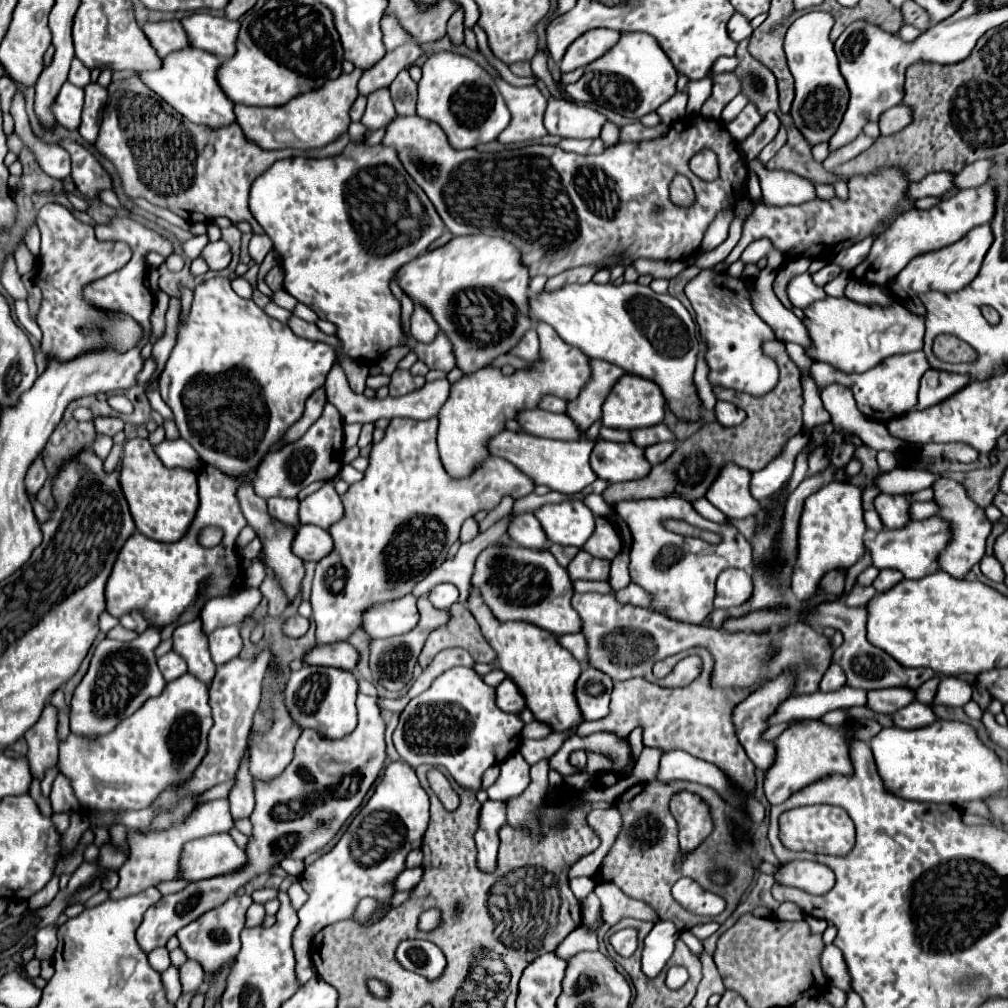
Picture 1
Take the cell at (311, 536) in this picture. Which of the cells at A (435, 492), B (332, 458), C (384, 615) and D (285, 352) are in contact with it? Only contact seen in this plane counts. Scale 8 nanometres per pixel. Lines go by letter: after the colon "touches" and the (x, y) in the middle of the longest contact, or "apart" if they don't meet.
A: touches (332, 545)
B: apart
C: apart
D: touches (291, 549)

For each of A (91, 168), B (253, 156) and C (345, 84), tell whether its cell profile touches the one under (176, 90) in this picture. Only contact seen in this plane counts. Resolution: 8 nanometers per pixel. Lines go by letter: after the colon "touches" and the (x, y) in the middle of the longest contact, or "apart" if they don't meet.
A: apart
B: touches (176, 110)
C: touches (234, 112)

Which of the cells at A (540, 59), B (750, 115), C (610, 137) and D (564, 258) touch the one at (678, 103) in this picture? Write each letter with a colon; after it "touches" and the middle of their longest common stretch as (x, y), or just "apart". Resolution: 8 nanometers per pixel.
A: apart
B: apart
C: apart
D: touches (677, 120)

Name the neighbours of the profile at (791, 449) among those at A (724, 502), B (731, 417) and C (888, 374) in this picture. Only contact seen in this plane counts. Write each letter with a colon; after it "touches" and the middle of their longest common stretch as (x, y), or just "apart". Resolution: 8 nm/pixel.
A: touches (749, 489)
B: apart
C: apart

